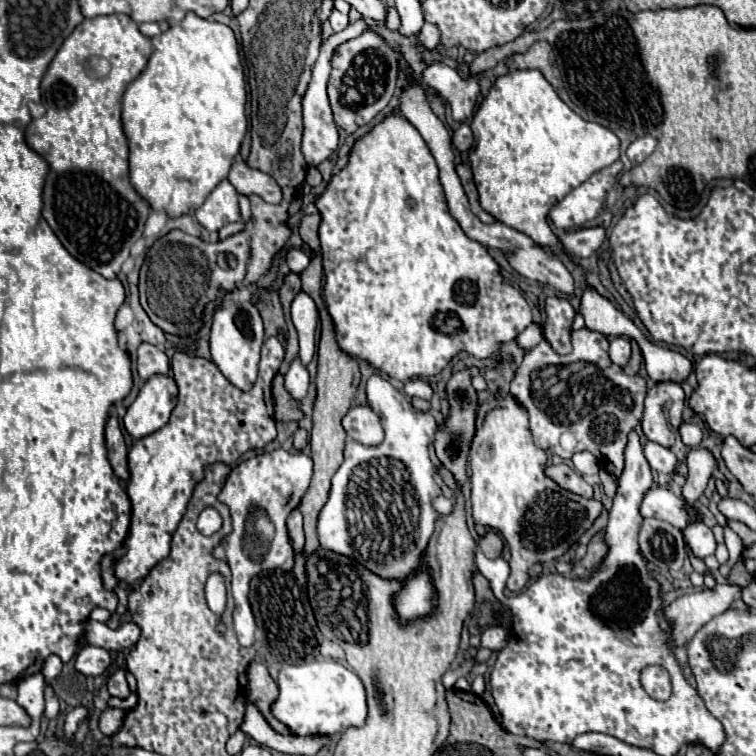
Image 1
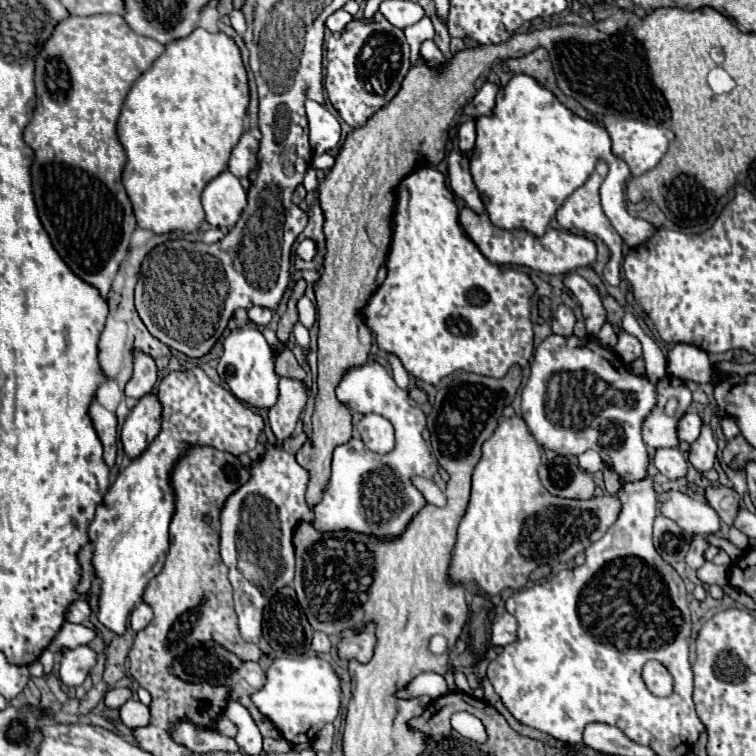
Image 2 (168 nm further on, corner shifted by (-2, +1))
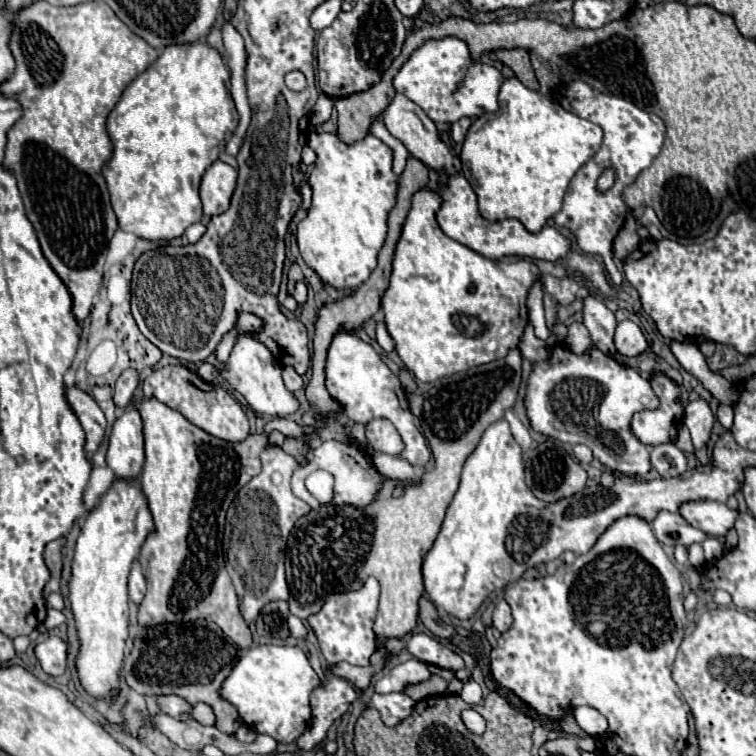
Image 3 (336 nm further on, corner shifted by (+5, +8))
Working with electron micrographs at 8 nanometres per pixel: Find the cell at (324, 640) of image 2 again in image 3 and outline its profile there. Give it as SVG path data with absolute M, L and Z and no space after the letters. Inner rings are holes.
M289 615L287 625L289 625L289 633L291 633L291 637L295 637L295 639L303 639L303 637L307 635L307 627L303 625L303 621L301 621L301 619L297 619L297 617Z

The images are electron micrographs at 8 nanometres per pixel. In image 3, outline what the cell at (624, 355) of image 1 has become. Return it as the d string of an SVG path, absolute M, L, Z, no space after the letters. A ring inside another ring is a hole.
M629 319L621 321L615 331L615 347L625 357L637 357L649 349L649 343L643 331Z

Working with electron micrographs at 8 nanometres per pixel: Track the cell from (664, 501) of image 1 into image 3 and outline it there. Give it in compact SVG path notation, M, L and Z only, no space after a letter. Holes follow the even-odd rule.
M691 501L681 505L679 513L689 525L705 531L707 535L725 537L725 533L733 529L739 511L733 511L725 503L717 501Z

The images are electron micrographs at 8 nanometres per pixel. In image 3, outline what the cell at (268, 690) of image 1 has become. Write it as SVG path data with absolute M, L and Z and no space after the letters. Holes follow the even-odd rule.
M193 621L185 625L151 625L149 629L137 629L133 639L133 649L123 665L123 675L127 685L145 695L179 695L189 705L203 701L213 707L217 717L217 729L235 729L237 739L255 739L255 733L247 729L237 711L219 697L219 687L231 673L239 659L239 649L229 643L229 639L211 621Z

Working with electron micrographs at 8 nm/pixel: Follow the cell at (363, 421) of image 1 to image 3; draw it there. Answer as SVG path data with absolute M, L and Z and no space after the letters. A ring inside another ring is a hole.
M373 419L367 425L367 443L379 453L387 453L387 455L395 455L395 457L401 455L401 451L405 447L395 425L387 419Z

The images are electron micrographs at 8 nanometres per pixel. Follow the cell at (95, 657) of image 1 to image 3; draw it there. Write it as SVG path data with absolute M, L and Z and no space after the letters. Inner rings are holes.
M49 635L35 645L35 657L47 675L63 675L67 669L67 643L55 635Z

